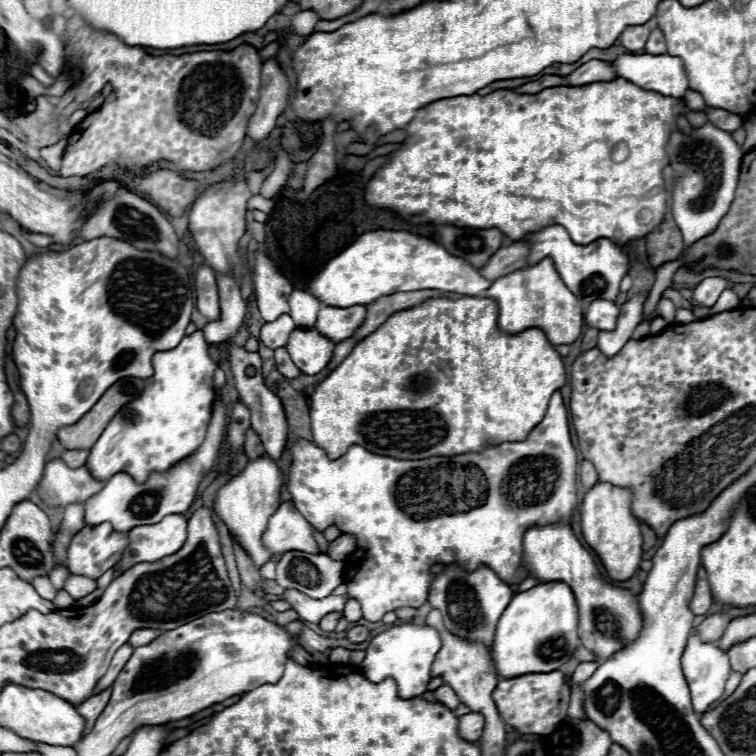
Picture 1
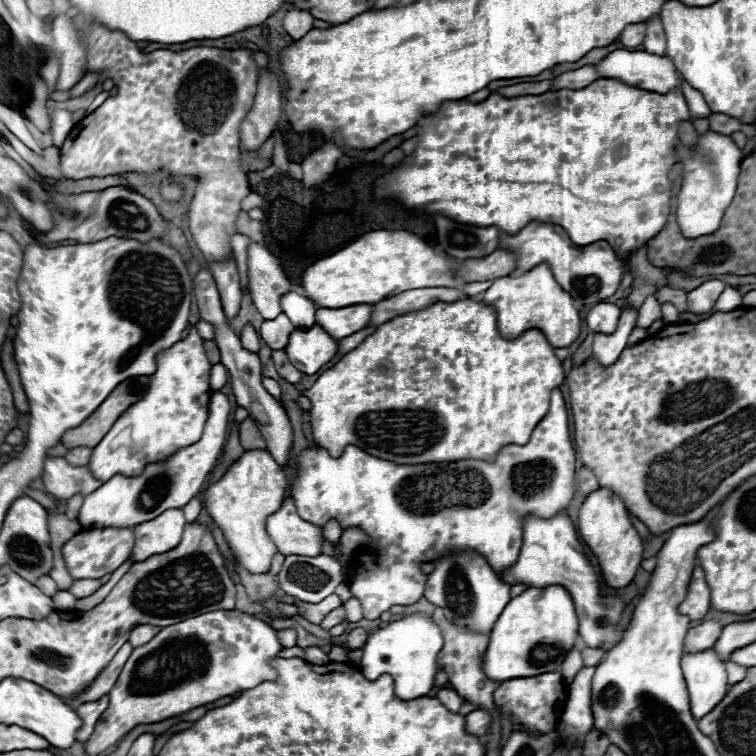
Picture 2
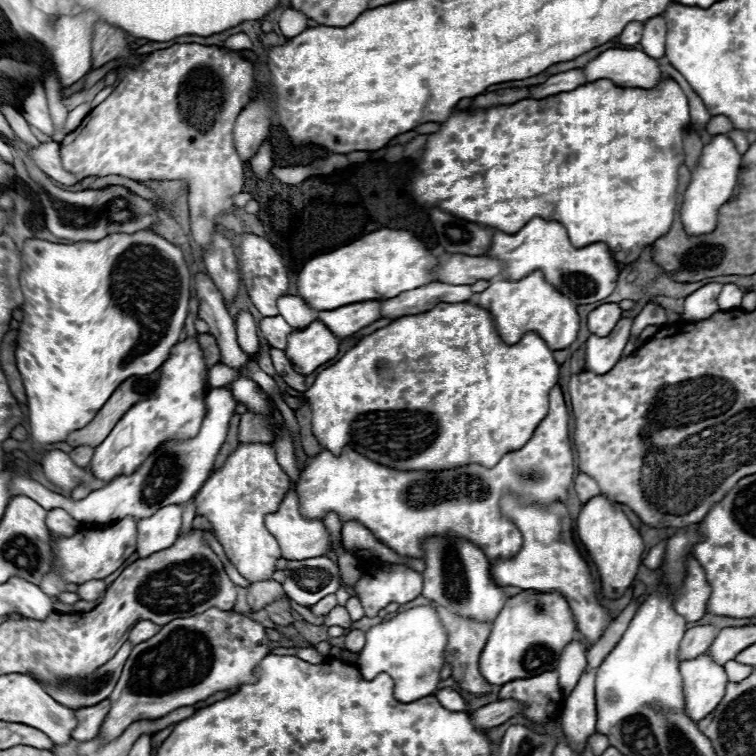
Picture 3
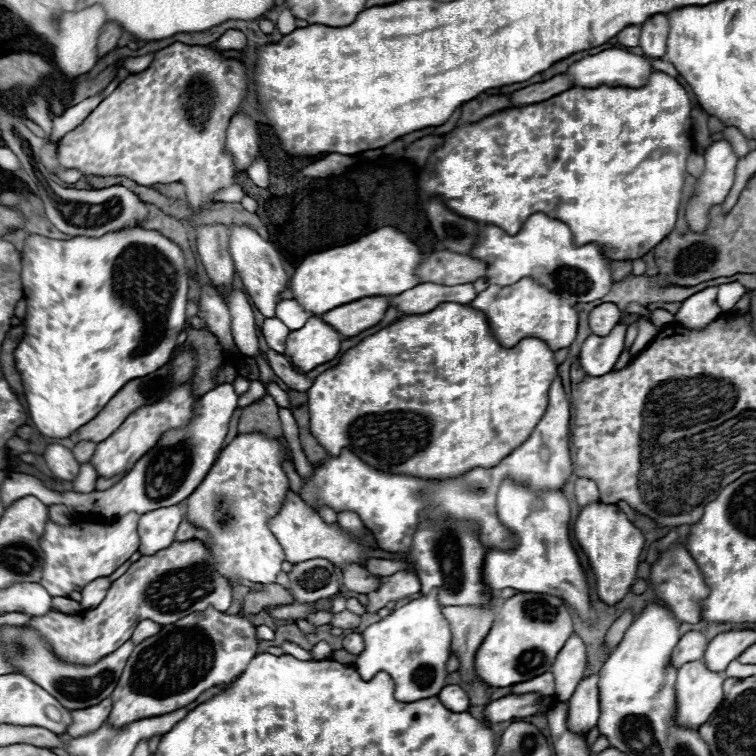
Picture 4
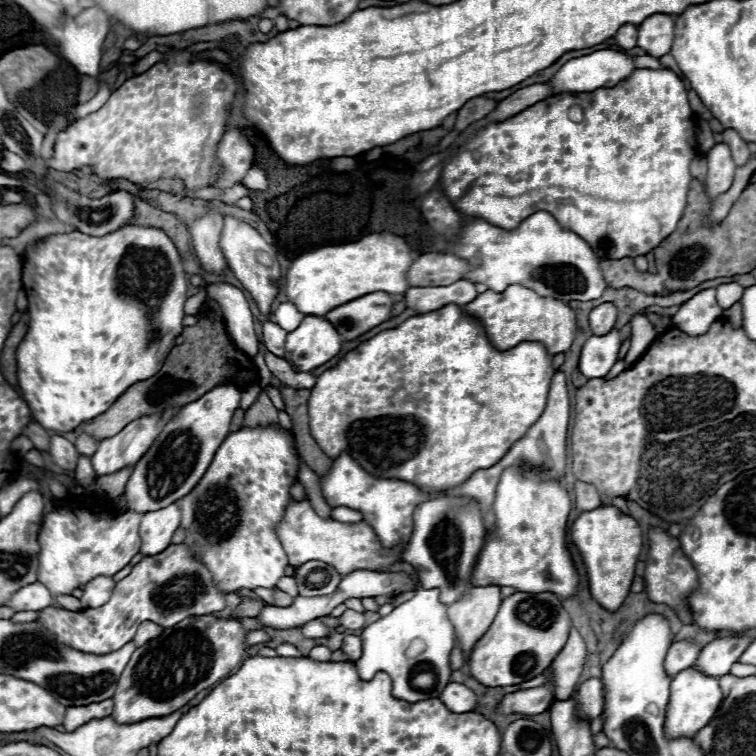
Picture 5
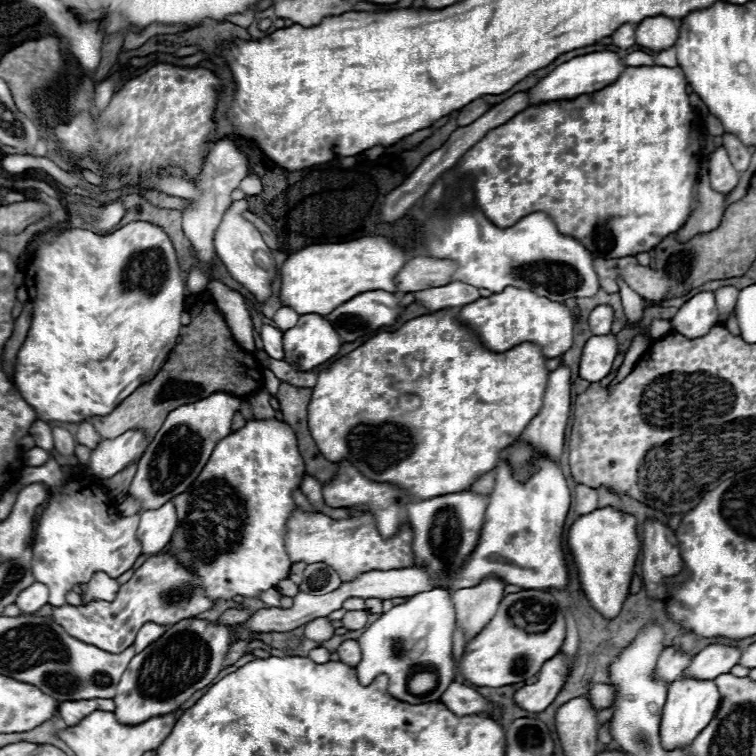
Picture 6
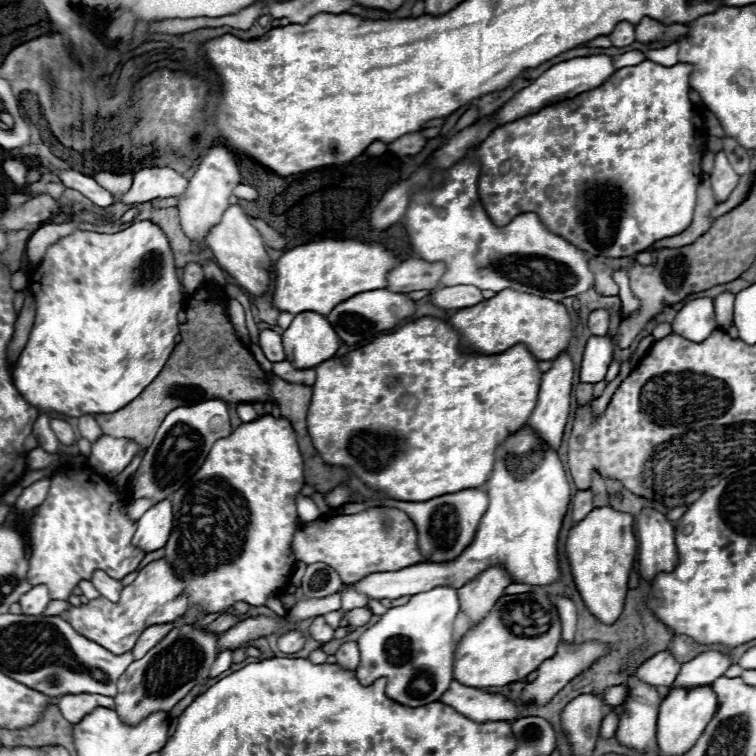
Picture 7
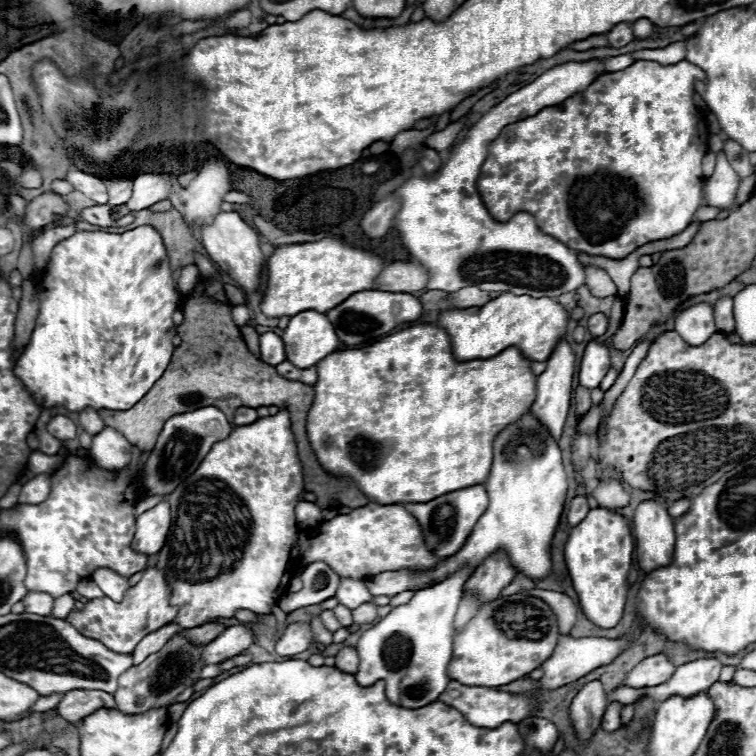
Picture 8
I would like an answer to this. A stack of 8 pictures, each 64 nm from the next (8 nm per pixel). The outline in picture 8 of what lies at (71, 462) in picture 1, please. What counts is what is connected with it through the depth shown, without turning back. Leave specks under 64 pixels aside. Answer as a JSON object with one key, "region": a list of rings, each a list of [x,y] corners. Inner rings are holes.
{"region":[[[86,408],[84,412],[80,412],[78,422],[80,422],[82,430],[84,430],[84,432],[88,432],[88,434],[92,434],[92,436],[96,436],[98,432],[102,432],[102,430],[104,430],[104,424],[102,424],[102,420],[100,420],[98,412],[96,412],[96,410],[92,410],[92,408]]]}

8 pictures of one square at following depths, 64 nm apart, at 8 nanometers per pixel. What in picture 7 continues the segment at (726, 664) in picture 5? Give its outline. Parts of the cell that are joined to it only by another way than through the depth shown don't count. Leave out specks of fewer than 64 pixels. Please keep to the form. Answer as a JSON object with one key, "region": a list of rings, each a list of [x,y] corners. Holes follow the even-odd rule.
{"region":[[[708,650],[698,654],[694,660],[686,662],[680,668],[678,680],[674,680],[674,684],[670,688],[676,686],[684,686],[684,688],[692,688],[692,686],[702,686],[702,684],[712,684],[716,678],[720,678],[730,666],[732,666],[732,656],[724,654],[720,650]]]}

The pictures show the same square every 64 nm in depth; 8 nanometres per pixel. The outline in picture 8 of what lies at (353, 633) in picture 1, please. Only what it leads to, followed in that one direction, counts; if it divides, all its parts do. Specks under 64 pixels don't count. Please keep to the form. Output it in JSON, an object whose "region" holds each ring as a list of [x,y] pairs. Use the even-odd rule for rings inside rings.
{"region":[[[342,648],[338,654],[336,654],[336,668],[342,670],[342,672],[348,672],[348,674],[356,674],[358,670],[358,654],[356,654],[356,648]]]}

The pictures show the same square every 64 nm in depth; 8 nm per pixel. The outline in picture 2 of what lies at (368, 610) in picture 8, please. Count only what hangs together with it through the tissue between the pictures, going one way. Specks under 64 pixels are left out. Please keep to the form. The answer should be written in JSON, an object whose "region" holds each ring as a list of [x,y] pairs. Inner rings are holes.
{"region":[[[336,608],[334,612],[330,612],[330,614],[320,622],[320,626],[322,626],[324,630],[330,630],[330,628],[334,628],[336,624],[340,624],[340,622],[344,622],[344,620],[346,620],[344,608]]]}

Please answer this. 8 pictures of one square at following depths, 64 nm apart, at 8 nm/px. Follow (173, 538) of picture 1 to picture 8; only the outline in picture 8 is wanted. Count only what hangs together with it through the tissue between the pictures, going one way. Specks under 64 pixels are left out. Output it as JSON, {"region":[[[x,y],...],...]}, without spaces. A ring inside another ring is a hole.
{"region":[[[160,502],[158,506],[146,510],[136,518],[136,534],[132,540],[132,548],[142,554],[156,554],[168,536],[170,530],[170,506],[168,502]]]}

